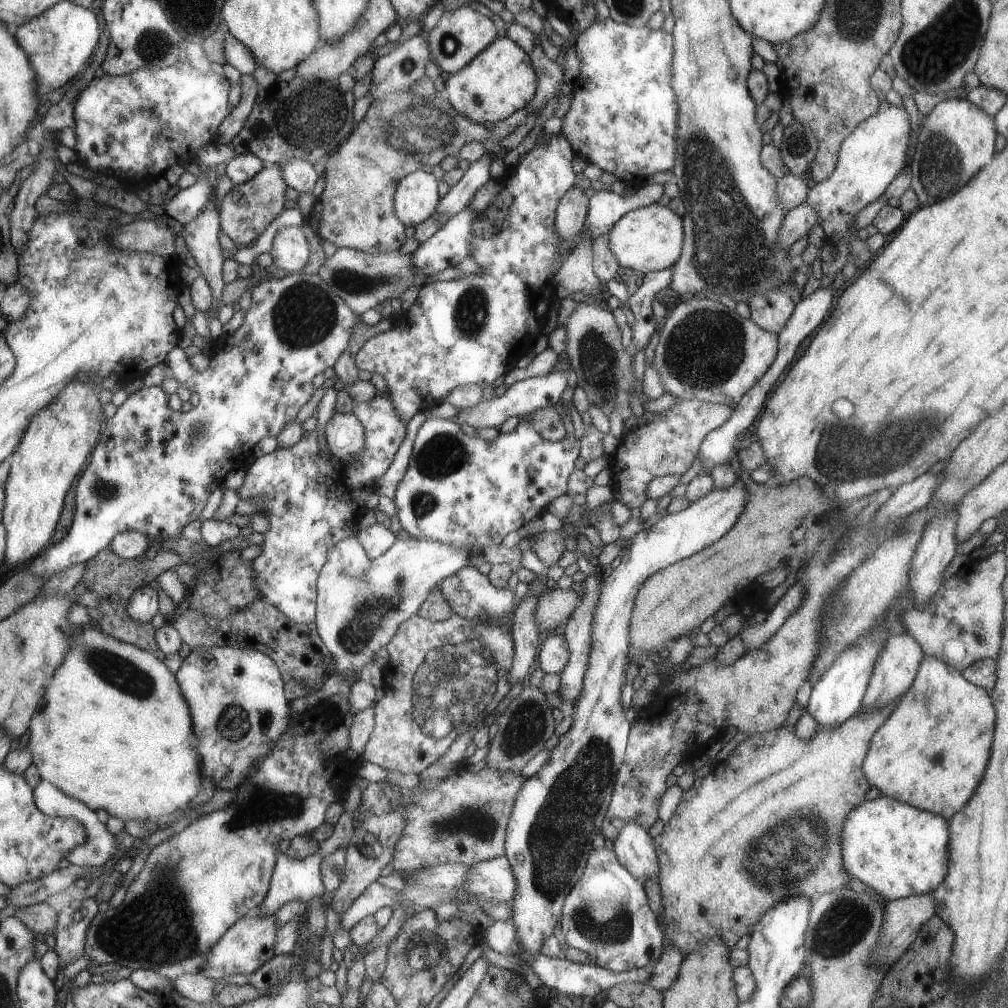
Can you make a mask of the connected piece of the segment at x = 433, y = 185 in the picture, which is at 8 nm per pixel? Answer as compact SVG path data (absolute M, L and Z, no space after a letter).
M422 169L411 172L399 180L396 192L398 220L407 227L422 224L440 206L438 180L434 174L426 174Z

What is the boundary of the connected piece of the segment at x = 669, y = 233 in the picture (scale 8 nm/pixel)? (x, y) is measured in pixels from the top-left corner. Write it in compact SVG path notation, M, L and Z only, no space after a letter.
M654 203L627 212L610 231L610 250L618 259L619 266L650 274L672 267L680 259L684 248L685 229L683 217L668 206Z

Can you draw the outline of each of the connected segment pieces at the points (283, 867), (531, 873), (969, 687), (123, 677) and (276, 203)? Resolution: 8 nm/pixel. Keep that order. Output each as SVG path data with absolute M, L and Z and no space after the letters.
M319 850L298 860L278 854L278 864L272 872L272 886L258 907L262 916L274 916L288 902L306 902L325 892L320 876L323 857Z
M737 479L730 488L712 490L700 500L691 503L688 508L680 512L669 513L652 524L650 528L634 534L622 552L620 565L612 569L611 573L606 574L603 579L602 592L598 598L596 612L594 612L592 650L590 650L581 694L573 706L572 726L568 732L558 738L557 745L550 750L550 758L546 760L546 764L534 776L527 778L524 787L517 795L506 832L505 855L510 861L514 880L516 880L516 894L512 900L514 914L512 914L511 921L516 928L516 938L522 946L520 954L516 955L527 966L532 964L534 954L540 954L546 938L554 936L556 925L562 918L565 900L569 892L577 886L582 872L585 872L588 852L594 848L592 836L602 826L606 806L610 806L610 800L613 799L618 771L625 762L630 724L626 722L627 718L624 718L624 712L620 708L620 692L624 686L624 664L628 666L630 662L630 656L628 656L630 620L633 619L633 610L636 606L636 592L640 591L642 583L656 572L720 540L741 518L742 510L746 508L748 499L746 484Z
M930 656L922 660L913 686L900 698L897 708L873 736L862 770L882 796L948 820L969 803L978 784L982 783L992 755L996 722L997 709L991 693L966 680L961 671L940 658Z
M86 625L81 627L74 636L72 650L68 652L64 664L60 666L60 670L52 678L48 694L42 700L41 708L38 708L38 712L34 714L34 720L30 726L28 746L32 748L34 762L42 770L43 780L50 780L58 788L62 788L66 794L82 800L84 804L88 804L94 810L107 810L111 815L128 822L128 820L157 820L162 818L164 814L172 814L174 810L184 808L198 794L202 775L198 752L196 752L197 745L198 739L193 731L193 715L190 712L188 701L185 696L182 696L177 675L146 649L138 648L138 646L124 642L124 640L118 640L104 630L100 632L94 625Z
M279 164L265 166L258 174L242 184L234 185L221 200L221 231L238 247L256 243L272 221L285 209L286 188Z

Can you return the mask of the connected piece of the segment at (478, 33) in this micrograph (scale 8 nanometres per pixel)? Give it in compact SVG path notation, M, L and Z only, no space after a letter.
M462 5L440 16L440 20L428 34L430 52L433 52L434 62L440 66L439 70L444 76L468 66L498 38L494 22L490 18L484 18L484 13L479 6Z

